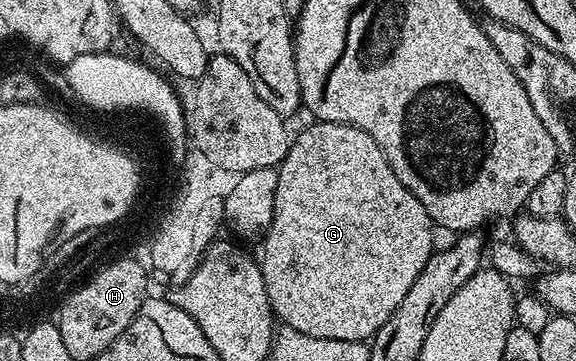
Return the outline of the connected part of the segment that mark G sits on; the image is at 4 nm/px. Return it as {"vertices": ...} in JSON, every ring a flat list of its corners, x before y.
{"vertices":[[312,122,306,126,299,135,290,140,287,148,287,155,283,158,282,163,277,168,279,176,277,177,277,191,275,199,275,208,272,213,271,227,267,234,262,236,263,255,261,254,261,266,263,276,265,277,265,289,269,293,271,309,275,312,275,318,284,327,292,327,300,333,307,333,312,337,333,338,342,341,370,341,375,338,375,334,393,317,393,309,401,305,405,293,417,281,417,273,425,269,425,261,429,261,432,255,431,250,431,229,433,221,429,213,425,213,425,205,397,181,397,173,389,165,381,145,369,137,361,129,353,125,344,123,320,123]]}

